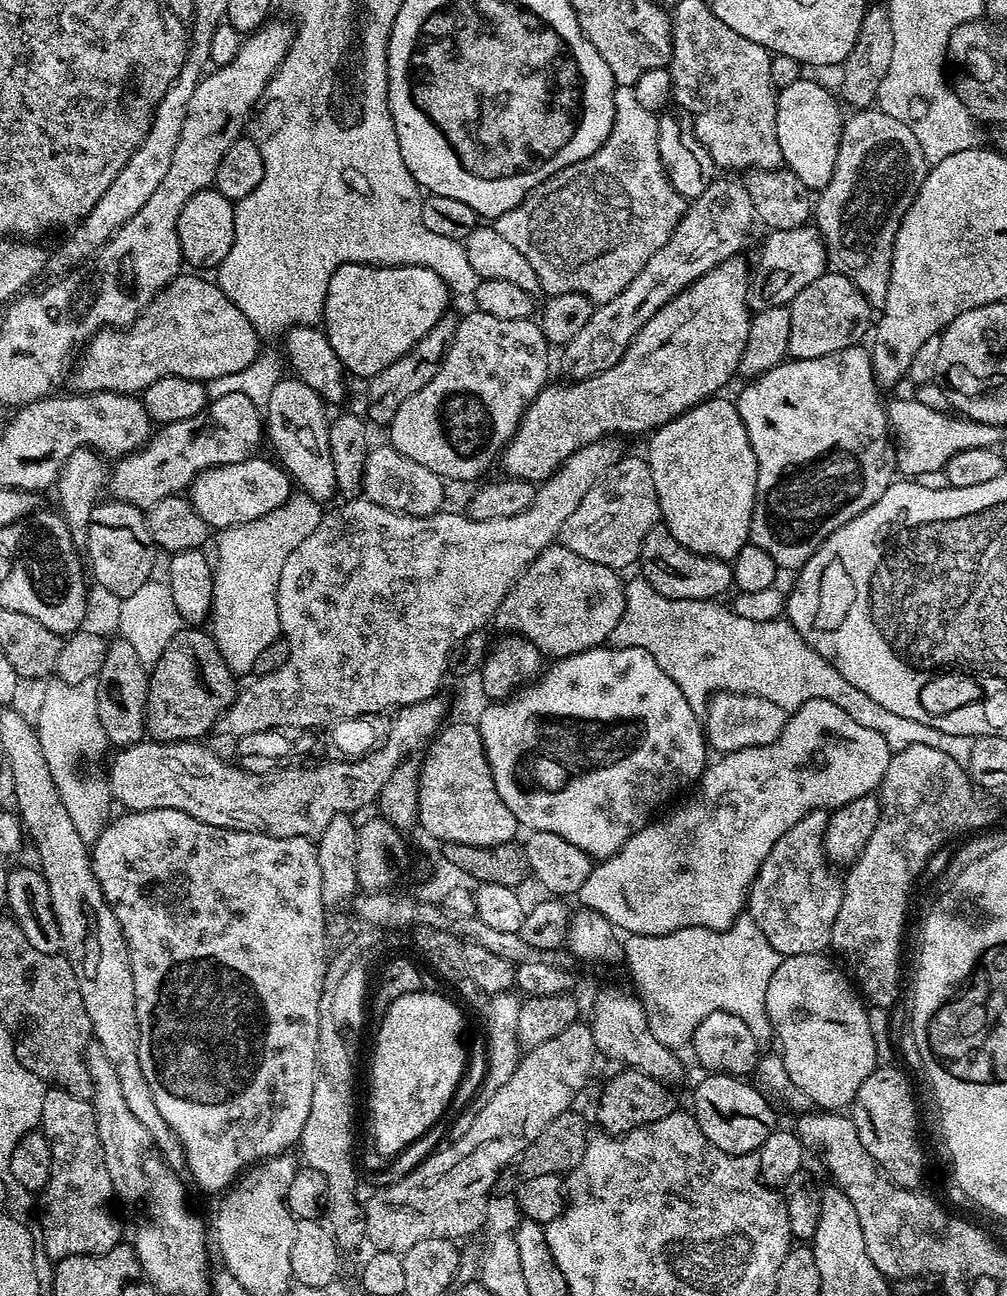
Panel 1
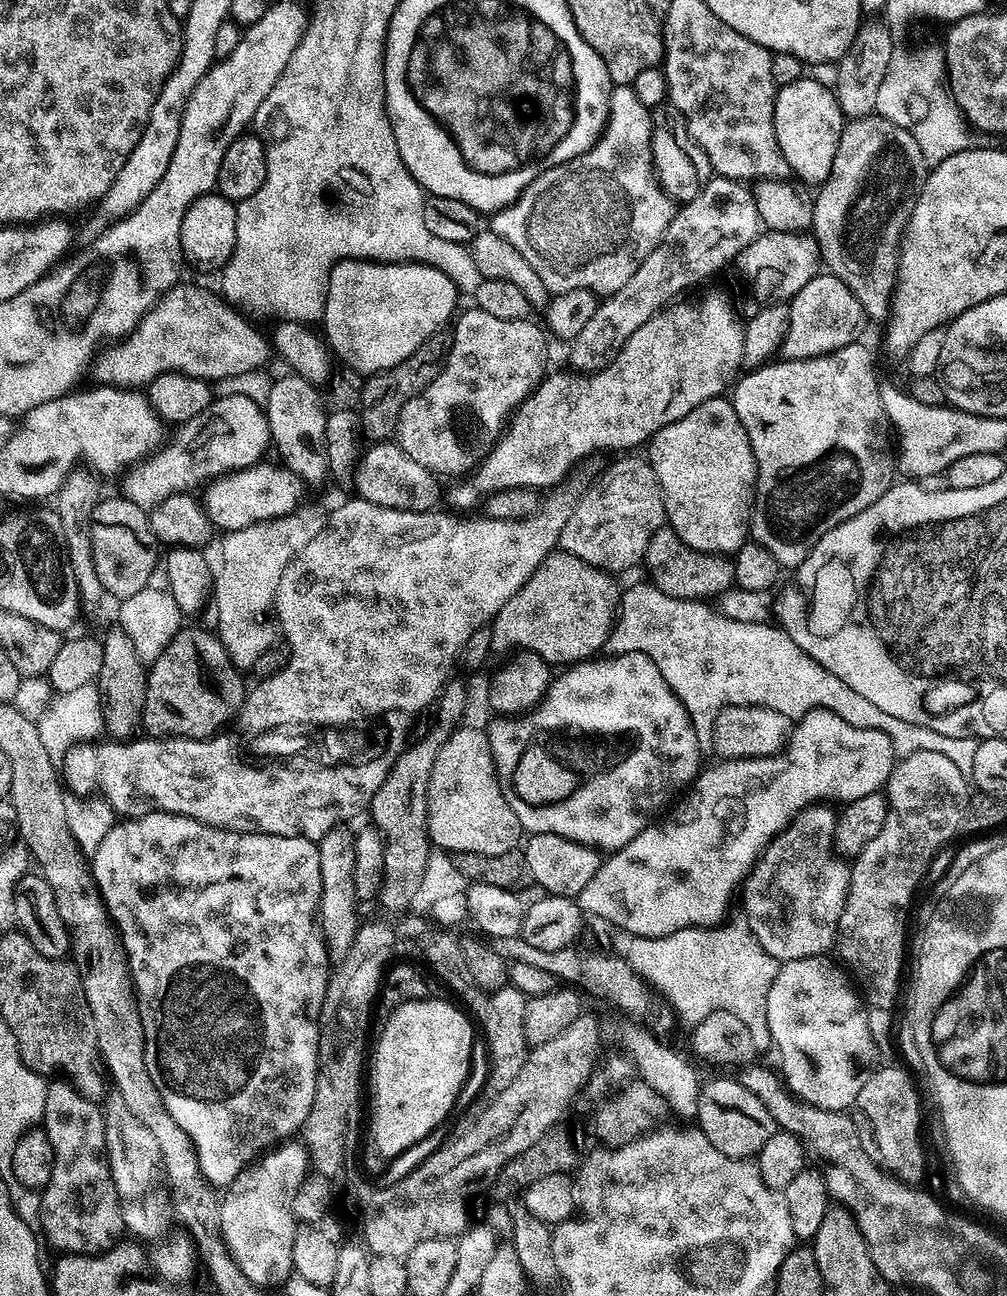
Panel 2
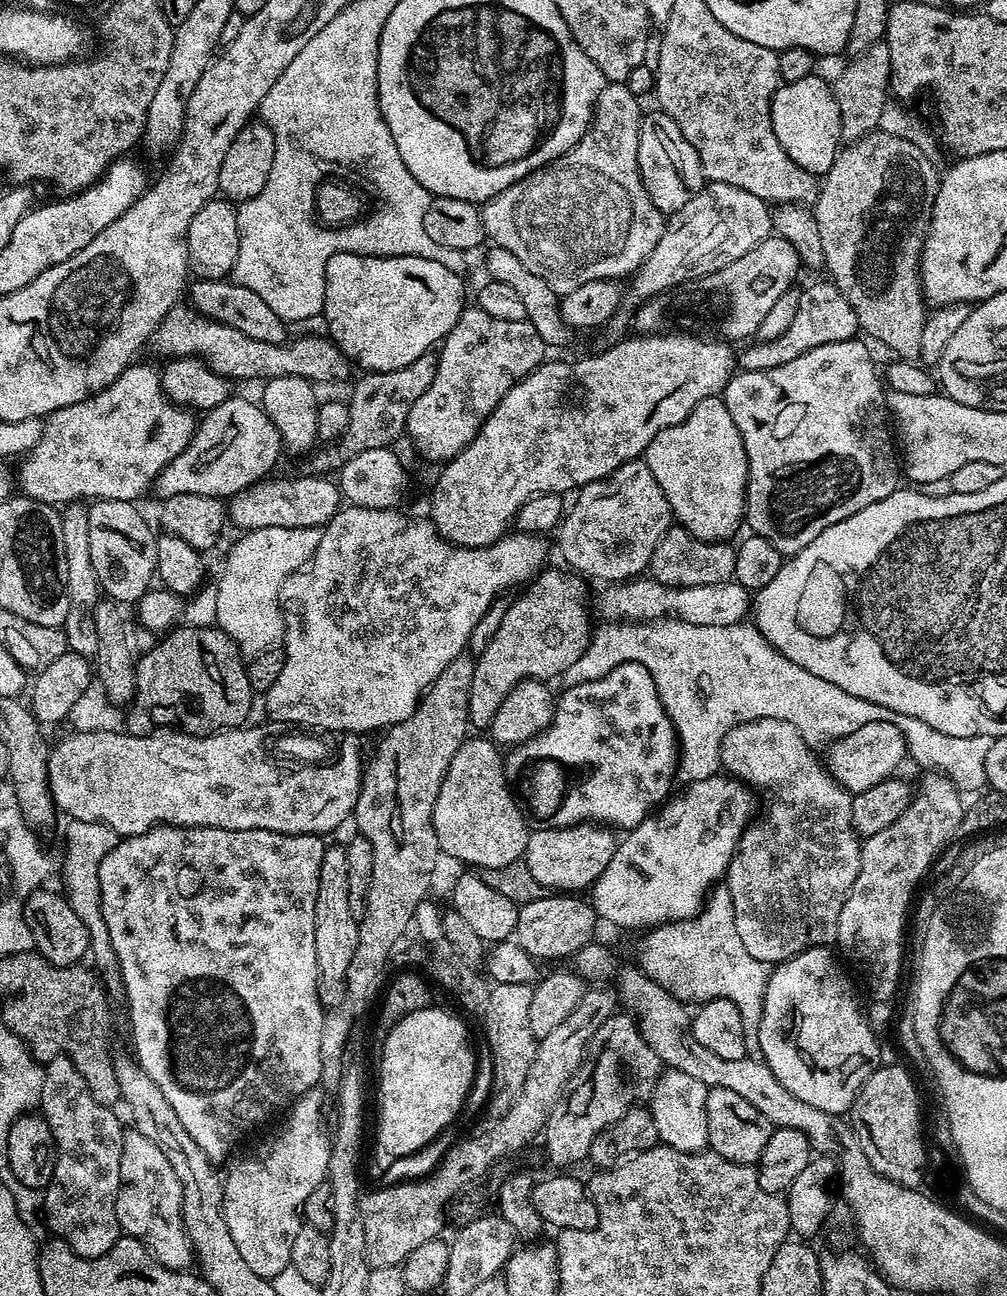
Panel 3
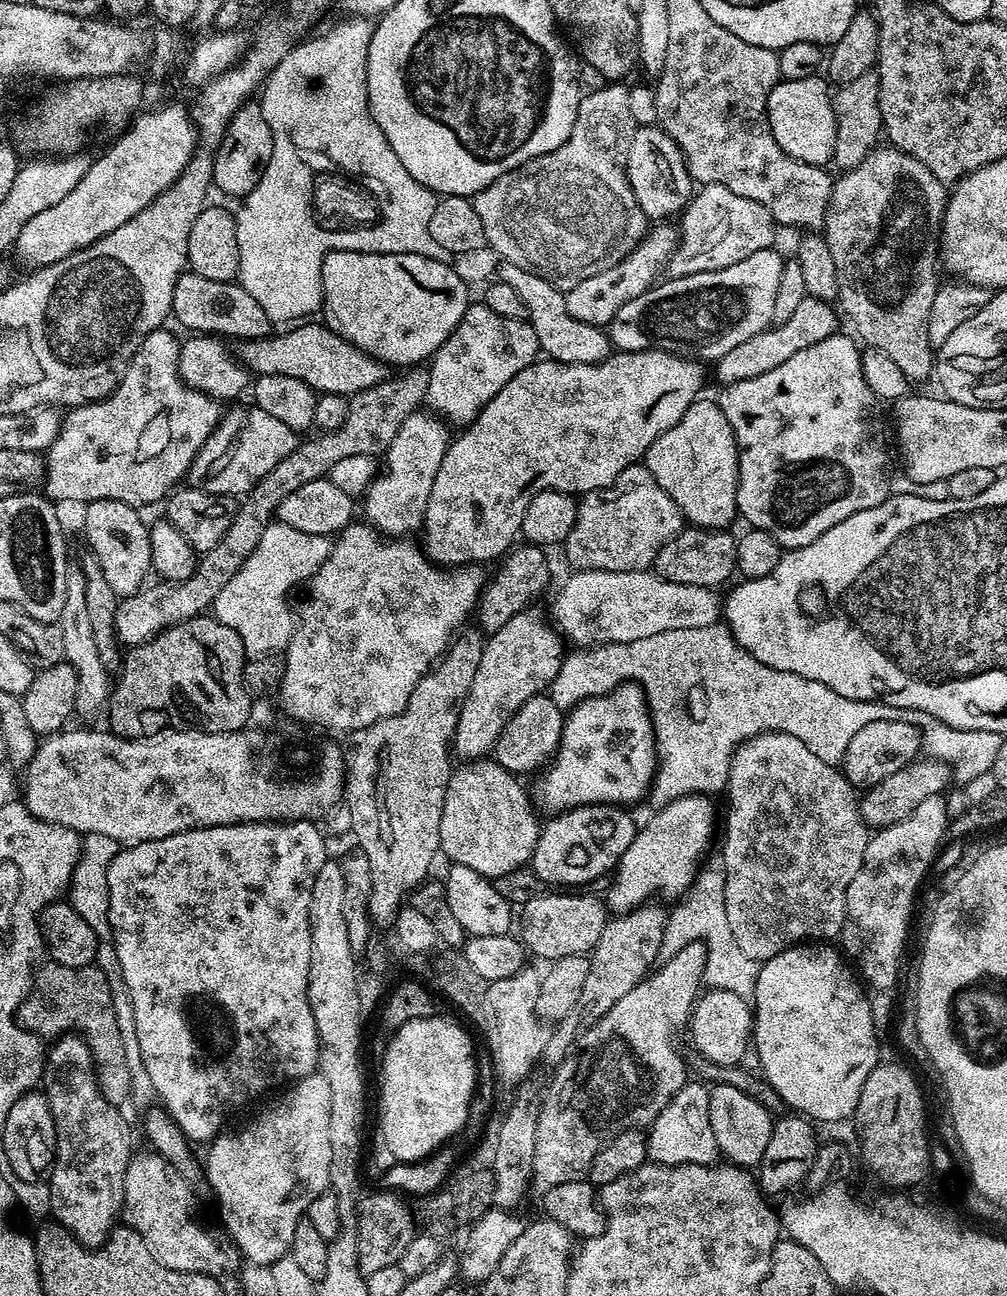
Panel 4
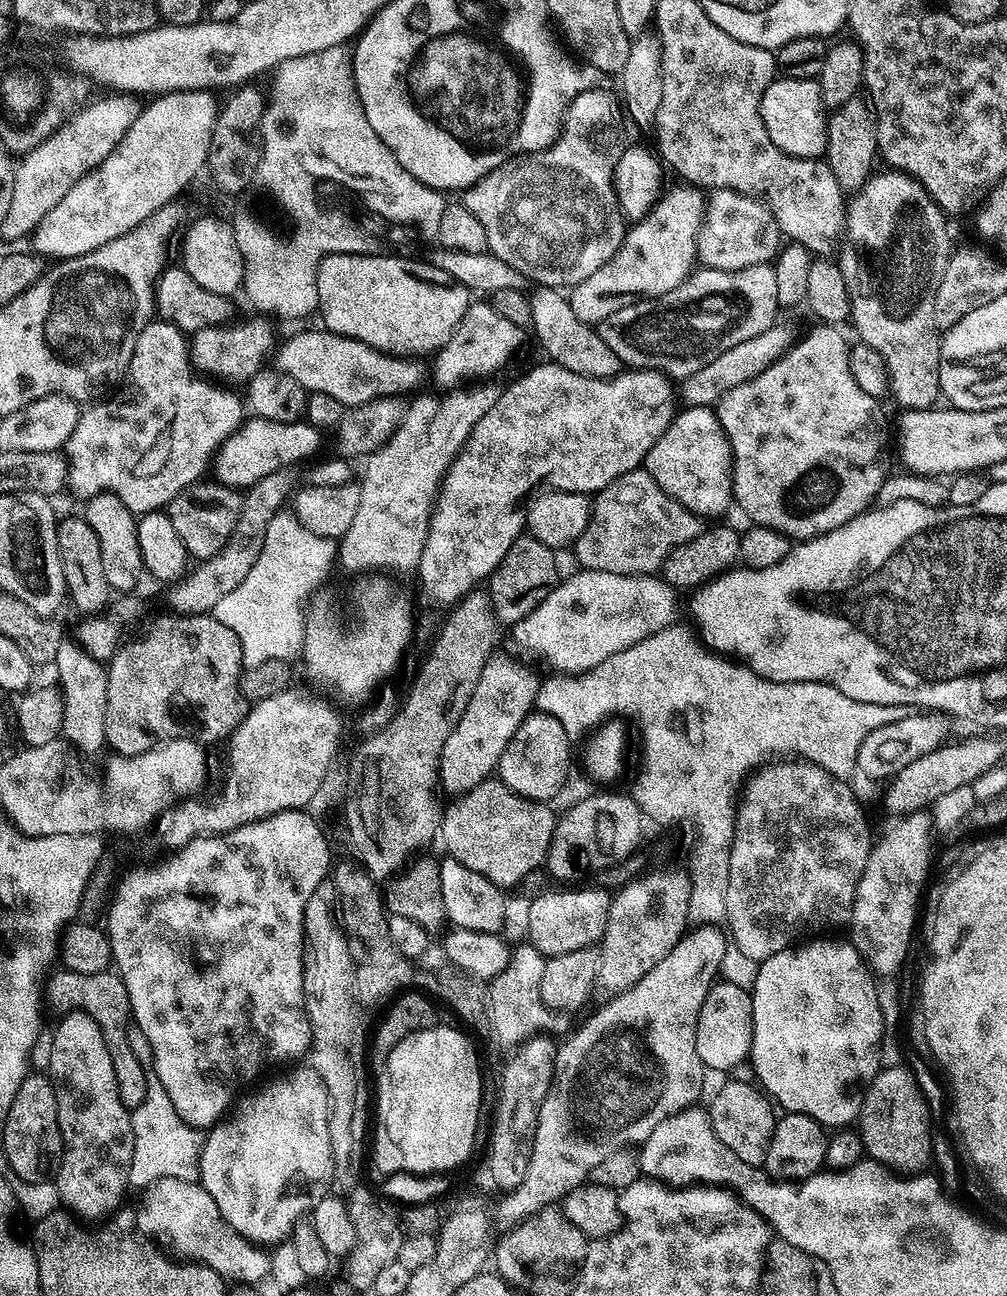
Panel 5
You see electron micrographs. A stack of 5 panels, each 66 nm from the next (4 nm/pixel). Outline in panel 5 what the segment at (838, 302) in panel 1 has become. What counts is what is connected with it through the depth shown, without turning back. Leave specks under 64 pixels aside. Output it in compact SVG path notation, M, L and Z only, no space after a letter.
M783 322L771 324L766 330L762 330L762 334L754 334L754 338L746 338L746 342L738 342L738 346L730 346L730 350L718 354L714 362L706 362L702 370L694 370L694 374L687 376L679 385L679 399L690 408L715 405L727 392L734 390L734 386L742 386L742 382L758 378L762 370L770 370L770 366L782 359L797 339L798 332L790 325Z

